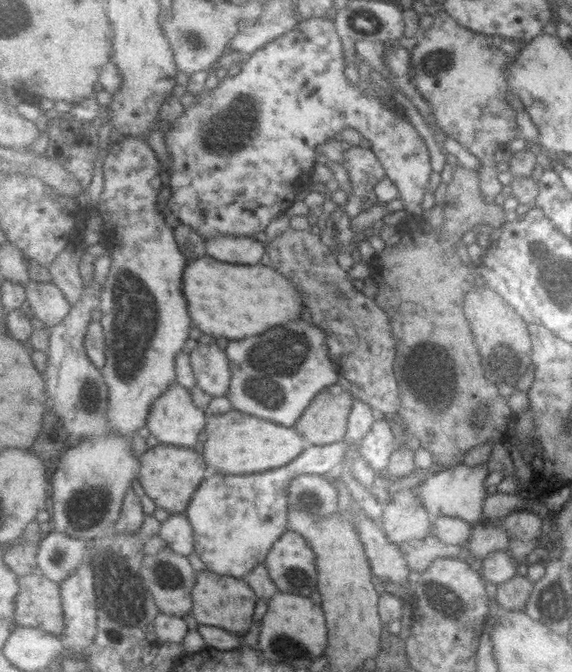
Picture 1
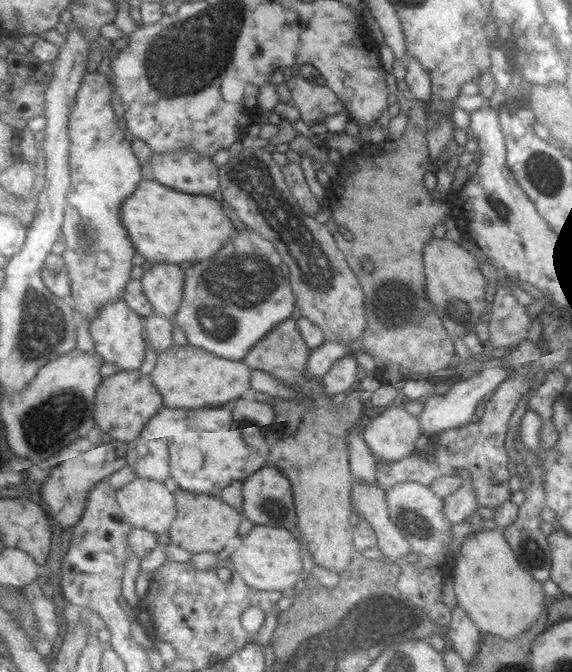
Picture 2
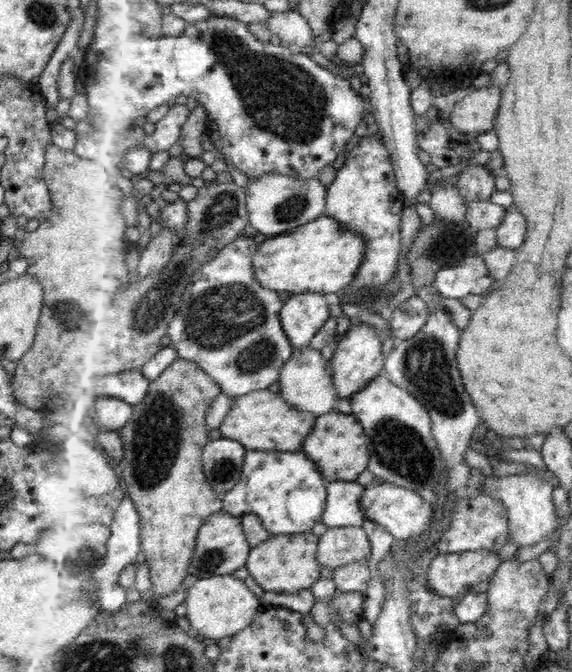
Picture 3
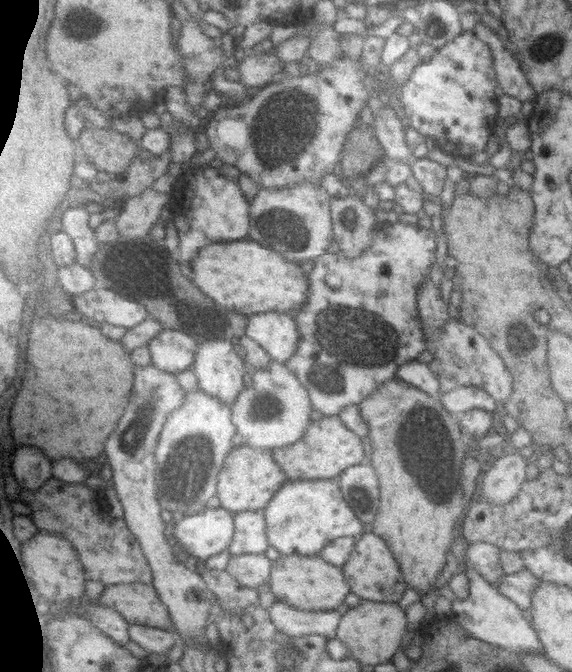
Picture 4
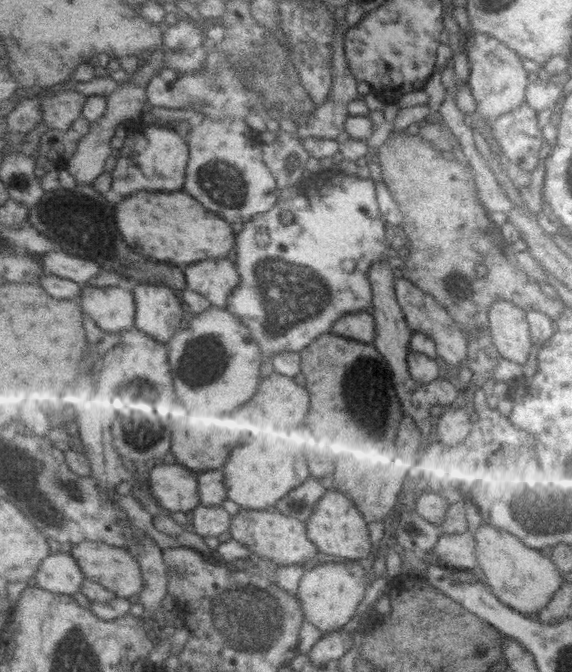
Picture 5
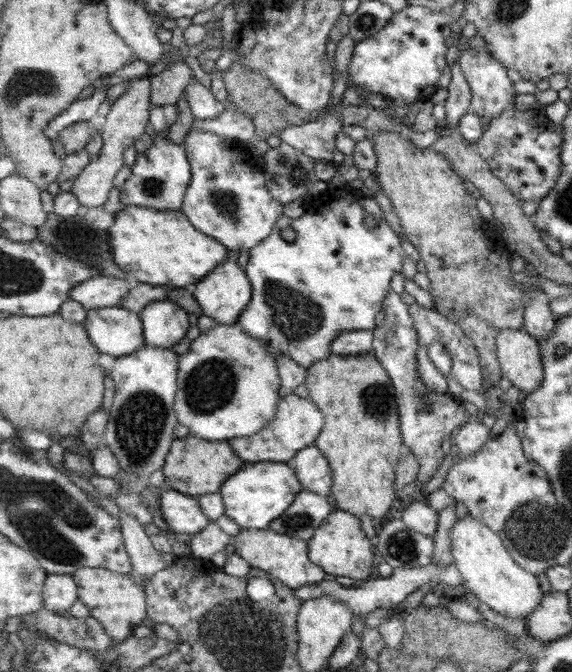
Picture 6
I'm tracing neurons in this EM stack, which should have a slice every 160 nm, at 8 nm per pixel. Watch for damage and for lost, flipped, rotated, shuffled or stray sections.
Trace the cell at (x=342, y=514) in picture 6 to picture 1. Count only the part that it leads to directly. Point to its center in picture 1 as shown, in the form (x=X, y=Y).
(x=292, y=562)

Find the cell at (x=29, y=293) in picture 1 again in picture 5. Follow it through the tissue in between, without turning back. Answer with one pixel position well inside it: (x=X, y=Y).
(x=79, y=271)

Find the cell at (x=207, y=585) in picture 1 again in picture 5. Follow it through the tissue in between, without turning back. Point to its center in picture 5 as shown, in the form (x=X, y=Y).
(x=284, y=539)

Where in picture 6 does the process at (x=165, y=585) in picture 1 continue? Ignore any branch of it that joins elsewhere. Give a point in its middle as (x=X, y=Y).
(x=214, y=539)

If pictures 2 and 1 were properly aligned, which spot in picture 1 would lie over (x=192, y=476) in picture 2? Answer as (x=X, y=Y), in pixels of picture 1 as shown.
(x=216, y=550)

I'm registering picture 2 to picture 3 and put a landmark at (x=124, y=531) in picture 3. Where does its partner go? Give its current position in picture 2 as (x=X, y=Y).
(x=369, y=484)

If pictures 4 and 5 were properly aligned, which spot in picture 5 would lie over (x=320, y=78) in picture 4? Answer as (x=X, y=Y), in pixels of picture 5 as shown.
(x=259, y=33)

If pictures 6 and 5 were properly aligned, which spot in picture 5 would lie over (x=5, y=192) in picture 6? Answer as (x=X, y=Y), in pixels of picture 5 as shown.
(x=1, y=163)

